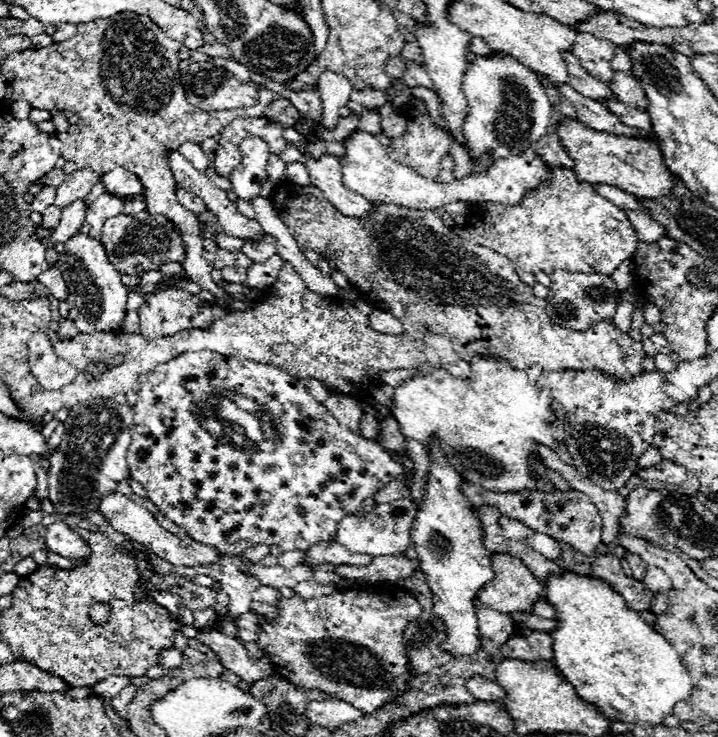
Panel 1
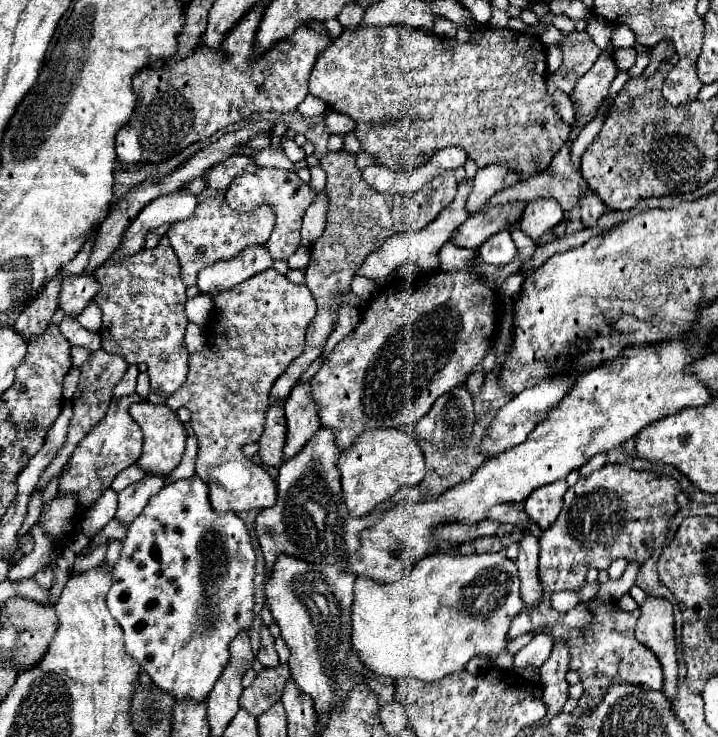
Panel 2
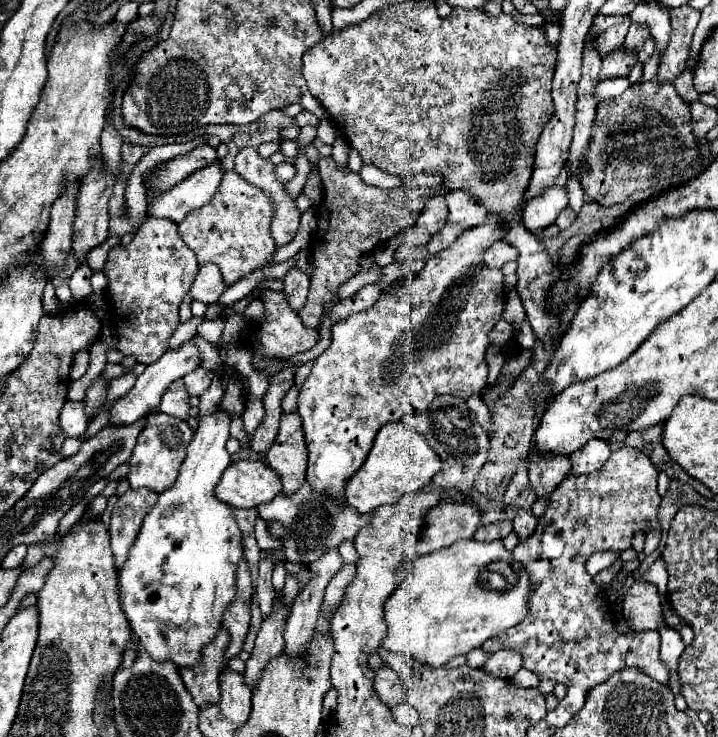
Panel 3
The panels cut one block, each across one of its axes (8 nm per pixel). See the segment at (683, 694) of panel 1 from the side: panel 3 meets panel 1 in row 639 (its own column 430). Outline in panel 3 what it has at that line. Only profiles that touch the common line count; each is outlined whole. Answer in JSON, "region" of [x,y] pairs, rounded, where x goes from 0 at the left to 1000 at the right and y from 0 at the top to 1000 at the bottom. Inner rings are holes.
{"region":[[[652,730],[652,733],[638,733],[632,735],[630,741],[621,741],[621,744],[613,744],[613,746],[604,746],[599,752],[591,752],[591,754],[582,754],[575,763],[563,765],[565,768],[565,776],[571,777],[565,782],[565,787],[546,803],[546,809],[538,814],[535,820],[535,841],[538,841],[538,866],[532,868],[532,877],[543,885],[560,885],[565,893],[571,896],[582,896],[588,901],[596,901],[602,906],[613,906],[618,904],[630,890],[641,890],[641,887],[649,887],[655,885],[657,879],[669,879],[669,874],[713,849],[719,849],[721,844],[727,844],[735,833],[735,817],[738,817],[738,806],[741,806],[741,792],[738,792],[738,784],[735,784],[735,776],[730,773],[730,765],[727,763],[719,763],[713,757],[713,752],[702,744],[699,733],[685,733],[685,735],[666,735],[660,730]]]}

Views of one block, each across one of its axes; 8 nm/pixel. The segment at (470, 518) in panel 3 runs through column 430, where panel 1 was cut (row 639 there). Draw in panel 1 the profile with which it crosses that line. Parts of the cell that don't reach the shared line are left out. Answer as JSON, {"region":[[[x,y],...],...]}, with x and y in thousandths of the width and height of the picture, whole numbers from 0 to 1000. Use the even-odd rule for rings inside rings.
{"region":[[[724,852],[713,866],[708,866],[708,871],[696,874],[696,882],[713,896],[769,896],[769,866],[760,858]]]}

